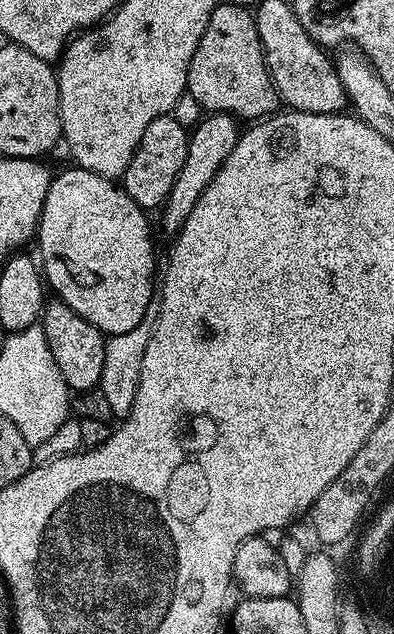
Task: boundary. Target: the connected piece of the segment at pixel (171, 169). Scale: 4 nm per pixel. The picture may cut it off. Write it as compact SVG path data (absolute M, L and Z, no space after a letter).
M174 114L157 117L157 121L145 128L141 145L137 145L137 153L133 153L133 161L129 161L129 169L125 169L121 176L123 192L139 207L159 209L167 202L173 181L177 181L181 165L185 165L188 138L188 128L182 127Z

